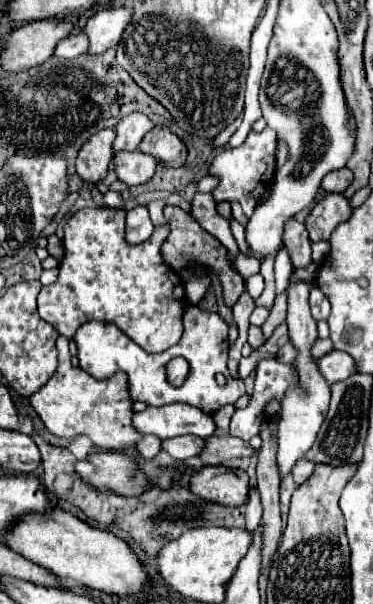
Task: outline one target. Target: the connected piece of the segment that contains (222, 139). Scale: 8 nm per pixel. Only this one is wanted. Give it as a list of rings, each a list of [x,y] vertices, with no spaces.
[[[242,114],[228,126],[228,128],[224,128],[216,138],[214,138],[214,150],[218,150],[218,148],[222,148],[222,146],[226,146],[228,144],[228,140],[230,140],[230,136],[238,130],[238,126],[240,126],[240,122],[242,122]]]

